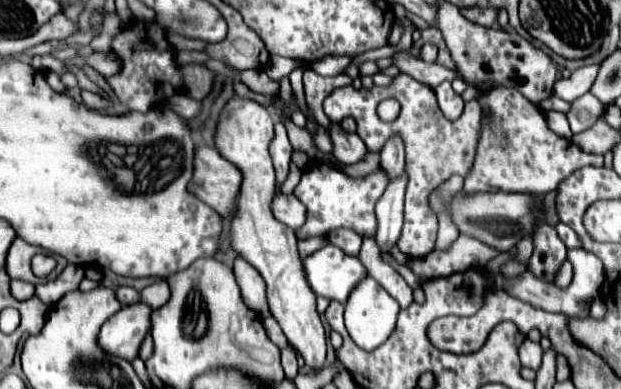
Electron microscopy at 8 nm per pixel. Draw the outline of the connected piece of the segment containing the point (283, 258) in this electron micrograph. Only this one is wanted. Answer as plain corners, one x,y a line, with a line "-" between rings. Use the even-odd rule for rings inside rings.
233,98
221,112
217,126
215,146
223,158
233,162
243,172
243,186
237,200
237,212
231,220
231,246
245,258
267,284
267,298
273,318
279,322
287,340
303,356
305,364
315,372
323,368
327,356
325,330
321,318
315,310
315,294
307,284
299,252
297,236
291,228
281,224
271,210
275,188
275,168
269,154
269,144
273,140
273,120
269,112
257,102
245,98

